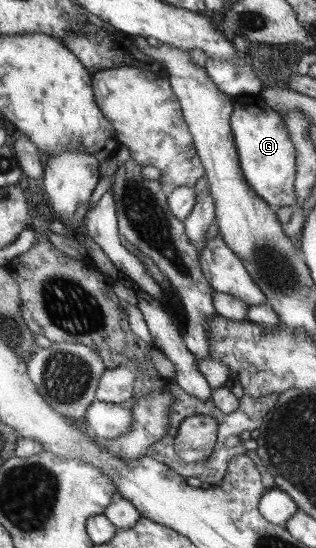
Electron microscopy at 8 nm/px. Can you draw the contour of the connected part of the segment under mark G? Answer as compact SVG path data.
M250 94L234 97L230 123L241 170L250 187L273 209L294 207L297 203L294 189L297 151L282 115L266 104L260 95Z

